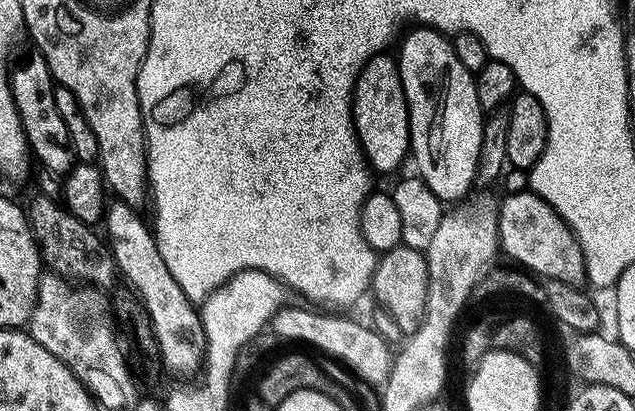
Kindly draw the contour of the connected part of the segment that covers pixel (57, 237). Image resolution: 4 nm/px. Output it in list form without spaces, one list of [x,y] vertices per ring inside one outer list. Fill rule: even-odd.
[[[36,192],[35,197],[26,204],[26,215],[29,219],[29,227],[36,237],[37,247],[40,249],[42,264],[53,273],[63,278],[82,283],[96,288],[109,289],[118,276],[116,263],[113,259],[112,251],[102,236],[92,226],[85,224],[68,211],[60,202],[45,196],[42,192]]]

